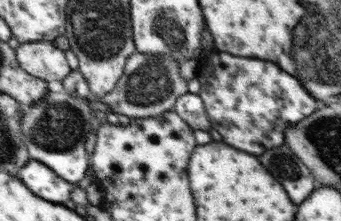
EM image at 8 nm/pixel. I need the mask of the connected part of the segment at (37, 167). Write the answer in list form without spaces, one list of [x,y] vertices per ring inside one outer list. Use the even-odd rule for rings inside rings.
[[[31,159],[31,164],[26,164],[23,172],[17,171],[16,176],[23,181],[27,189],[43,200],[54,201],[55,204],[69,200],[71,191],[77,186],[69,184],[66,180],[49,168],[42,161]]]

